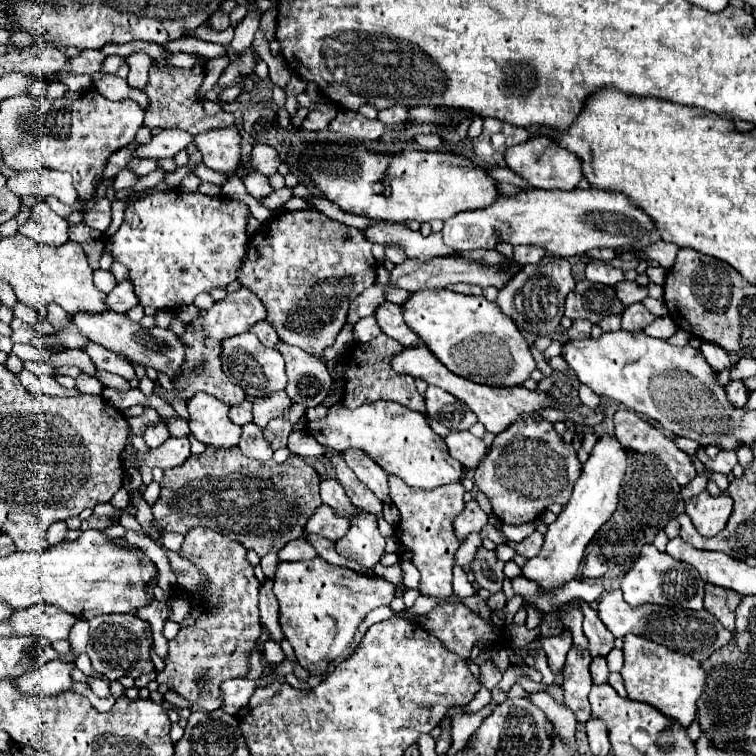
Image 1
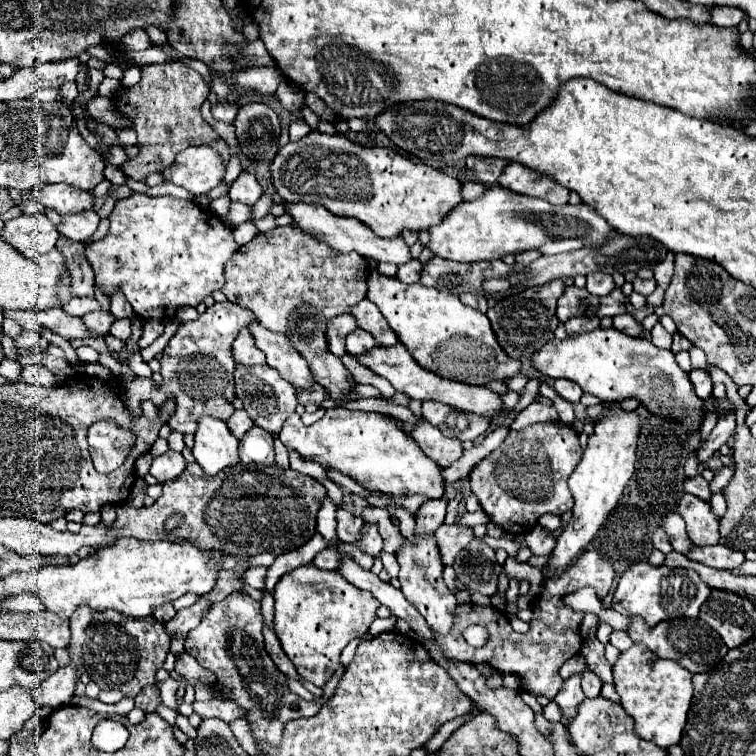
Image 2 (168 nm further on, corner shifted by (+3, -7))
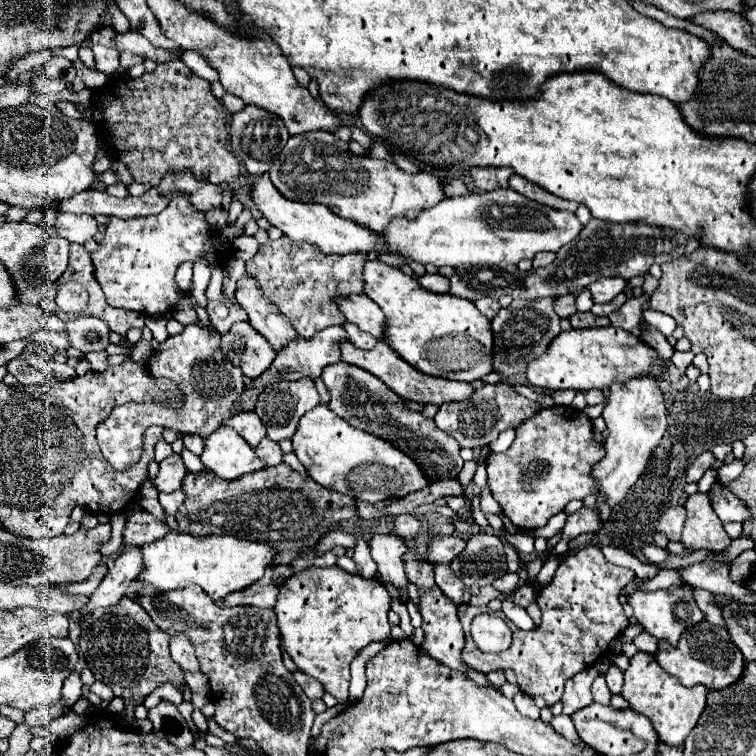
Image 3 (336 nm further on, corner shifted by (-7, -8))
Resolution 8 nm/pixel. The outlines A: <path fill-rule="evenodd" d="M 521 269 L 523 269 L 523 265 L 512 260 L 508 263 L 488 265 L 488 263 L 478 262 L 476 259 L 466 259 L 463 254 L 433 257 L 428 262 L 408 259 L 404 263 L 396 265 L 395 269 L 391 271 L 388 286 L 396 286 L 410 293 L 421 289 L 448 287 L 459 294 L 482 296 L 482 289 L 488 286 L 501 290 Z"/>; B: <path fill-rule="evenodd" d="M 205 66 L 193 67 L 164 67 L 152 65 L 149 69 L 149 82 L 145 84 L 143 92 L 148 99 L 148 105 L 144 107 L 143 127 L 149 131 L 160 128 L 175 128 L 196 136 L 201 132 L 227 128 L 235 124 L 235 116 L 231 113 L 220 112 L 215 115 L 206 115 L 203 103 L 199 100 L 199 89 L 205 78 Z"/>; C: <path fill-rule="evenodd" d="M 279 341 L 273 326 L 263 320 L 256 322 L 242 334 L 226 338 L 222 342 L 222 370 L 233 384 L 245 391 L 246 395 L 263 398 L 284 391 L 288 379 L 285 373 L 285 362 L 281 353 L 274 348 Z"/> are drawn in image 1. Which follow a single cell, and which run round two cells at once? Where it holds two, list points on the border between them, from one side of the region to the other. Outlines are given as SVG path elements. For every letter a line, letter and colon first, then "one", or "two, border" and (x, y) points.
A: two, border (448, 287), (452, 283), (468, 282), (482, 288)
B: one
C: two, border (246, 331), (251, 332), (262, 345), (273, 347)

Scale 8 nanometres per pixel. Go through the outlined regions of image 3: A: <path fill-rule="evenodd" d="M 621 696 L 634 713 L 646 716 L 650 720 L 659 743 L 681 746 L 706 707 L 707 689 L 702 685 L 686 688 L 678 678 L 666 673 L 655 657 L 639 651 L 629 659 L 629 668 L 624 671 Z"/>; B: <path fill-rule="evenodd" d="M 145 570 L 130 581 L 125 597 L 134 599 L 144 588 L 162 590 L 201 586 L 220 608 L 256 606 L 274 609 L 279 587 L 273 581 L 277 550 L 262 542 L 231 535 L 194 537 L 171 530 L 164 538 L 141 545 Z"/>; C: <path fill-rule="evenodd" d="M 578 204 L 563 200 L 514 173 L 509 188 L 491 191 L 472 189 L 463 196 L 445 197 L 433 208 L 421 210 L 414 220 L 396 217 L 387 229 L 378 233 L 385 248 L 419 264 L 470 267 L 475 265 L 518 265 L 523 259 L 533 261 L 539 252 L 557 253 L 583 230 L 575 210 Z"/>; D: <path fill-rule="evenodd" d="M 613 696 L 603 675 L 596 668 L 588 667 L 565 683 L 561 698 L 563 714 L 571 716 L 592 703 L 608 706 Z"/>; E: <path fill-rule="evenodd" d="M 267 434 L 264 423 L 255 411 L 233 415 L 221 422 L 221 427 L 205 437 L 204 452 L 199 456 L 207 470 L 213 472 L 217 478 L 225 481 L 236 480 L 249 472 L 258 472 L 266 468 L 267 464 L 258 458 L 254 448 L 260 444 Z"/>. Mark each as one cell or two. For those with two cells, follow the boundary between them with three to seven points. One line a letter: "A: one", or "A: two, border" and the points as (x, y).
A: one
B: two, border (273, 568), (270, 566), (261, 577), (242, 589), (237, 589), (214, 600)
C: two, border (509, 188), (544, 205), (574, 213)
D: two, border (600, 675), (593, 680), (590, 687), (594, 702)
E: two, border (221, 425), (231, 427), (253, 448)

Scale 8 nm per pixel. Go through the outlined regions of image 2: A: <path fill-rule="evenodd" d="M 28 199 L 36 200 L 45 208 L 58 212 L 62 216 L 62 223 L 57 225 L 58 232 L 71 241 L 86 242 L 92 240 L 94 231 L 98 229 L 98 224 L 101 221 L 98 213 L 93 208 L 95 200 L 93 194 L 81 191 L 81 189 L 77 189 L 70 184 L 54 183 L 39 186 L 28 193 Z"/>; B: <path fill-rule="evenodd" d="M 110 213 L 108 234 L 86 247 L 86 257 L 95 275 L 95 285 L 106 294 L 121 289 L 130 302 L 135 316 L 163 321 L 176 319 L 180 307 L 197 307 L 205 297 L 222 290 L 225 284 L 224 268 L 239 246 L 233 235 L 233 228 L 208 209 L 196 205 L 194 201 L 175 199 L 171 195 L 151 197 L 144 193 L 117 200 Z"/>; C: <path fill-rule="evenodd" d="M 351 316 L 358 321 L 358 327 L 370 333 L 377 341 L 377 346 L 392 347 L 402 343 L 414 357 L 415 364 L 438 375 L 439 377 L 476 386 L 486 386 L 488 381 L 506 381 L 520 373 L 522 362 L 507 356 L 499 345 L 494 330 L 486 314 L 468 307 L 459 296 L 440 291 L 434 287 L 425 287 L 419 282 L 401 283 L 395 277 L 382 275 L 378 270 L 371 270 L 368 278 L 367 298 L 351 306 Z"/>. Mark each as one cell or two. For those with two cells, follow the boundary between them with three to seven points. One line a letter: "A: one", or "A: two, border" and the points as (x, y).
A: two, border (93, 208), (77, 212), (62, 216)
B: one
C: two, border (367, 298), (377, 307), (400, 342)

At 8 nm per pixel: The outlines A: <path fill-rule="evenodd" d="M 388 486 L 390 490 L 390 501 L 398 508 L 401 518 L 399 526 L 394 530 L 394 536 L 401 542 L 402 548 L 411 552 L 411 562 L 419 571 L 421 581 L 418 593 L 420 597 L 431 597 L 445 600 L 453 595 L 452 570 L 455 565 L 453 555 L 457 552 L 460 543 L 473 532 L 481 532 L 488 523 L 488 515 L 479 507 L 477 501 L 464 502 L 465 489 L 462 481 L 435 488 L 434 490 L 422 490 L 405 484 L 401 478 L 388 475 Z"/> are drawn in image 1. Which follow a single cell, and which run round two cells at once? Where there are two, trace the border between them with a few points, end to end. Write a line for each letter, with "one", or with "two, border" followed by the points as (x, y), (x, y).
A: two, border (466, 502), (462, 510), (452, 520), (454, 536), (460, 542)

